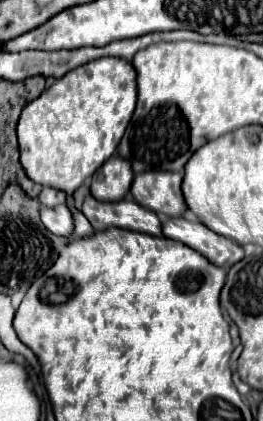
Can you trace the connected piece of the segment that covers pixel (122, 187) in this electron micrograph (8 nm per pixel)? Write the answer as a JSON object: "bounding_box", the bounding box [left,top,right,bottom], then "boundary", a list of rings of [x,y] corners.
{"bounding_box":[91,156,133,202],"boundary":[[[111,156],[95,174],[91,182],[91,194],[101,202],[119,202],[127,196],[133,182],[133,170],[129,160]]]}

